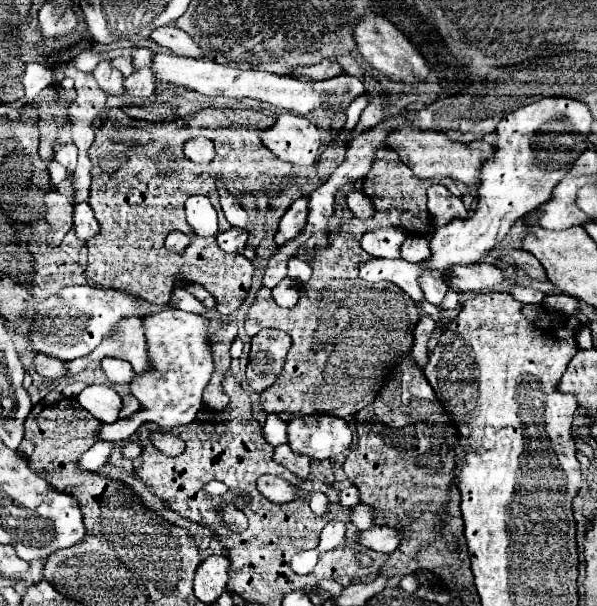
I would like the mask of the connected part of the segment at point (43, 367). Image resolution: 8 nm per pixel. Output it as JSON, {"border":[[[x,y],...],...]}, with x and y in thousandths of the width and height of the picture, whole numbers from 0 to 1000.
{"border":[[[59,587],[55,607],[62,611],[62,617],[92,627],[109,617],[112,601],[102,601],[102,594],[89,594],[89,587]]]}

